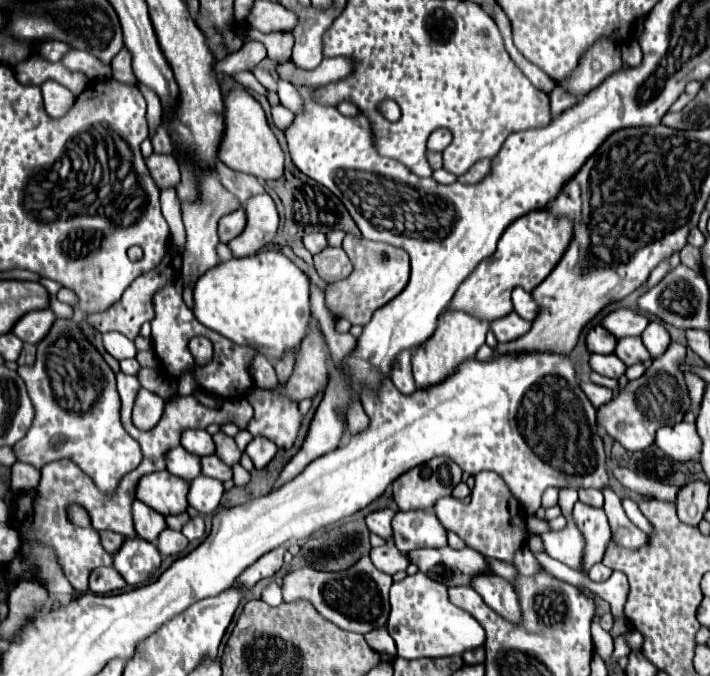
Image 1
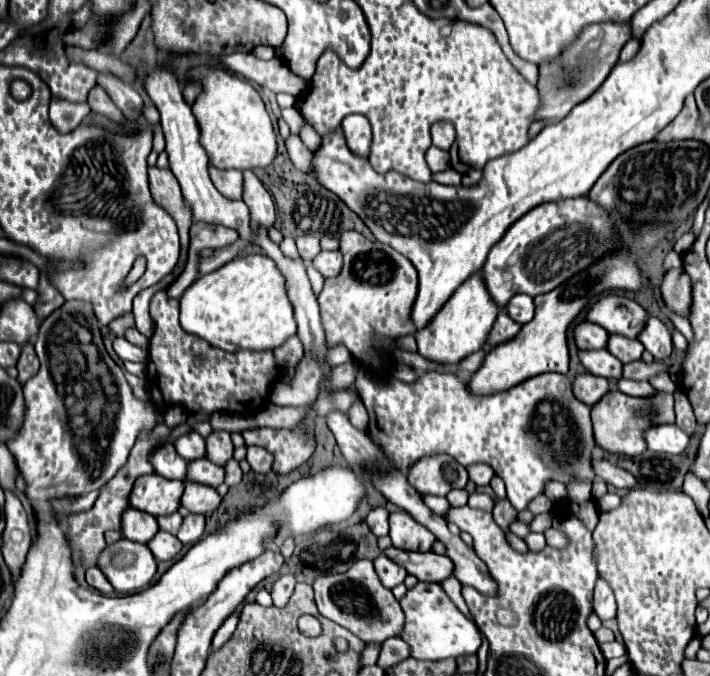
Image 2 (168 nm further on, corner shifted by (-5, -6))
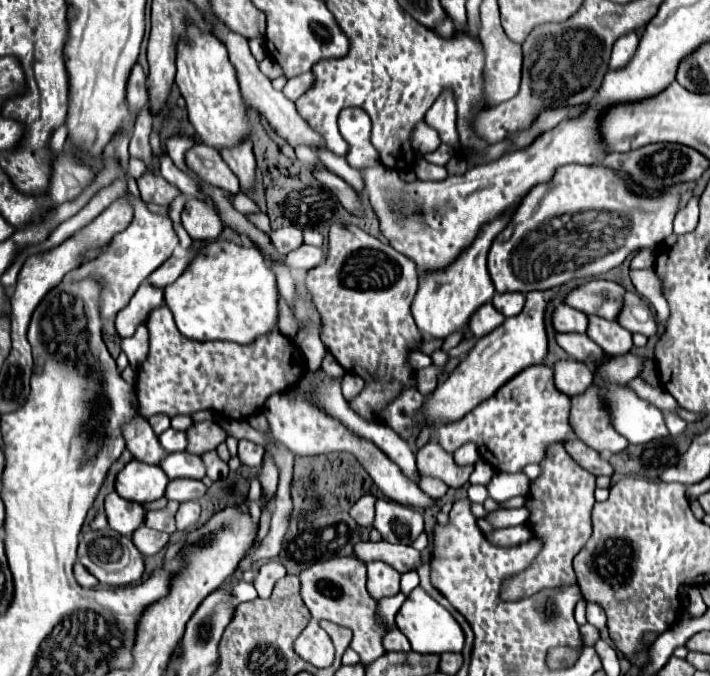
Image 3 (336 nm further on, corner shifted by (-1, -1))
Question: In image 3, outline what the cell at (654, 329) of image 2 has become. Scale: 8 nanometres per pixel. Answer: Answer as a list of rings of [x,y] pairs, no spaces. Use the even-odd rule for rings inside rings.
[[[625,293],[625,303],[617,323],[631,333],[643,333],[645,337],[657,333],[657,321],[649,309],[649,303],[645,303],[645,299],[637,293]]]

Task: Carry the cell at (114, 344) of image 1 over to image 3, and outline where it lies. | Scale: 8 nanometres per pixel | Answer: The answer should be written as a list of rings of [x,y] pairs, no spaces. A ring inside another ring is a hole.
[[[141,325],[133,337],[123,339],[121,347],[123,347],[123,351],[127,353],[129,363],[131,363],[133,367],[139,367],[139,365],[145,361],[147,353],[149,353],[149,333],[147,333],[147,327]]]

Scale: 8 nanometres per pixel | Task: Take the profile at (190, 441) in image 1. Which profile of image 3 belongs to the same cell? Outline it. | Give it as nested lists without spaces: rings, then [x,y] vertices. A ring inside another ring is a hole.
[[[167,429],[165,433],[159,435],[159,443],[167,453],[175,453],[175,451],[185,451],[185,433],[183,431],[175,431],[175,429]]]

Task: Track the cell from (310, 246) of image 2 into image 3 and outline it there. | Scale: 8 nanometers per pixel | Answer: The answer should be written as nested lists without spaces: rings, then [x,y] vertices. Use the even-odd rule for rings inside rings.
[[[281,227],[269,233],[269,239],[273,243],[273,247],[277,249],[277,253],[287,255],[289,251],[297,249],[303,243],[303,235],[297,227]]]

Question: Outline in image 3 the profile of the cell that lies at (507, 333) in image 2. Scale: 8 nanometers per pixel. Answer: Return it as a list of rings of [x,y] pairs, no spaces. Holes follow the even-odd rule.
[[[485,303],[485,307],[481,307],[477,311],[477,315],[473,315],[473,319],[469,319],[469,331],[479,339],[479,337],[491,333],[503,321],[505,321],[505,317],[491,303]]]

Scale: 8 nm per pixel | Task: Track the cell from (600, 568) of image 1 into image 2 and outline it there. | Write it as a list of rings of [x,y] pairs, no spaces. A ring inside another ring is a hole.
[[[597,580],[595,584],[595,602],[593,602],[593,610],[595,614],[601,618],[601,620],[611,620],[615,618],[615,596],[613,596],[613,590],[609,588],[609,582],[607,580]]]

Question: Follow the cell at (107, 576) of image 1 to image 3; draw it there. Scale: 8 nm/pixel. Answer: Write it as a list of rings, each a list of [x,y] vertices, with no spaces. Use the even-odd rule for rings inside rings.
[[[75,563],[75,567],[73,567],[73,575],[75,575],[75,579],[77,579],[77,583],[79,583],[81,587],[89,587],[89,589],[93,589],[93,587],[99,585],[99,581],[97,581],[93,575],[89,575],[89,571],[87,571],[81,563]]]

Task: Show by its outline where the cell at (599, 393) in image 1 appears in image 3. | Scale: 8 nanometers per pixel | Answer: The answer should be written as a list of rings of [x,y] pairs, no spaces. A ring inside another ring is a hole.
[[[559,361],[553,367],[553,381],[561,393],[573,397],[583,393],[593,383],[593,371],[581,361]]]

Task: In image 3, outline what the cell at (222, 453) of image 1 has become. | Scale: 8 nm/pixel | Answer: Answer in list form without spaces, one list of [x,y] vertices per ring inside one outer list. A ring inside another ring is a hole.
[[[199,421],[193,423],[187,431],[187,451],[193,455],[203,455],[205,451],[215,449],[221,441],[225,441],[225,431],[215,421]]]

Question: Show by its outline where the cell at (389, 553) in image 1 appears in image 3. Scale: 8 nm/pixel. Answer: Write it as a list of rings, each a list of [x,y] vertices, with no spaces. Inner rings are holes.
[[[381,561],[367,563],[367,591],[377,601],[383,597],[397,595],[399,593],[399,573]]]

